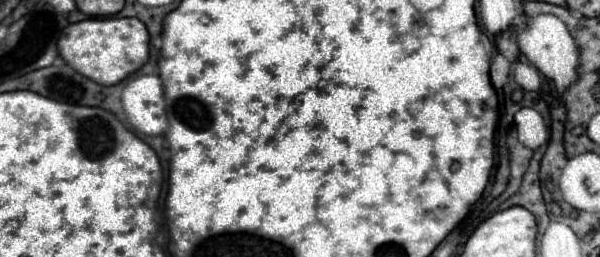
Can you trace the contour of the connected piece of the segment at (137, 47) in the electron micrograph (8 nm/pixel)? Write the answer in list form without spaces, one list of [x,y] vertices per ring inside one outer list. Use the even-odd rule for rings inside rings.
[[[87,18],[69,24],[59,38],[61,58],[85,78],[113,86],[139,70],[149,58],[149,32],[139,18]]]

